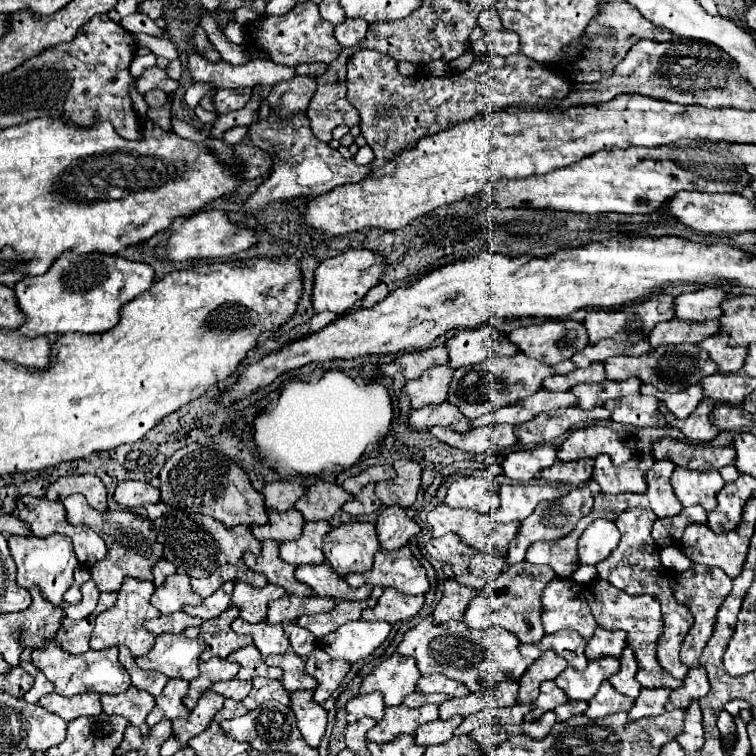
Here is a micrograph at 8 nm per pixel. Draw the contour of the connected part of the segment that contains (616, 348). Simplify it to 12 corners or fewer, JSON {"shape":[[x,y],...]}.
{"shape":[[603,341],[577,351],[575,367],[589,367],[613,355],[639,357],[653,347],[643,343],[627,345]]}

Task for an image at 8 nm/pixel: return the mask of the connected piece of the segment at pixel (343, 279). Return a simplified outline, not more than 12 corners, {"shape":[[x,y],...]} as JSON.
{"shape":[[347,251],[315,269],[315,313],[343,315],[379,283],[385,261]]}

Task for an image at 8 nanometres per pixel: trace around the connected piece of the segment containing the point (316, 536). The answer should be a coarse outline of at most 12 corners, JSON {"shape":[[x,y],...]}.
{"shape":[[327,521],[307,523],[295,541],[279,545],[281,559],[291,565],[325,561],[323,537]]}

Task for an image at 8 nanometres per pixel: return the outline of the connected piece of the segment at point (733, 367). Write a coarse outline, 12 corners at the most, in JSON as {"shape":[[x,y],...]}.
{"shape":[[727,335],[699,343],[719,373],[737,373],[745,349],[729,347]]}

